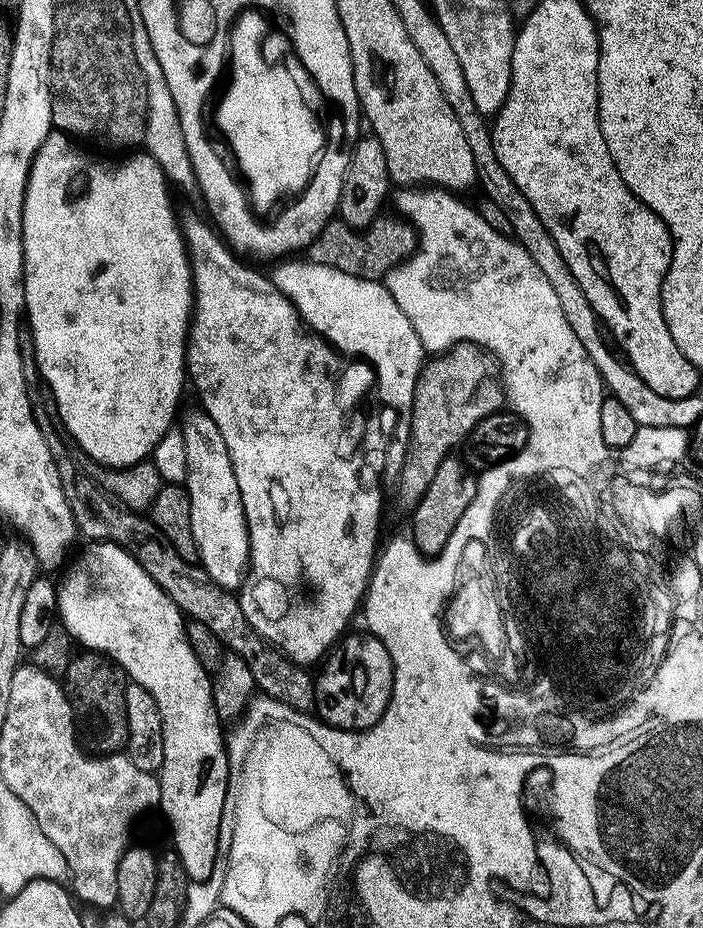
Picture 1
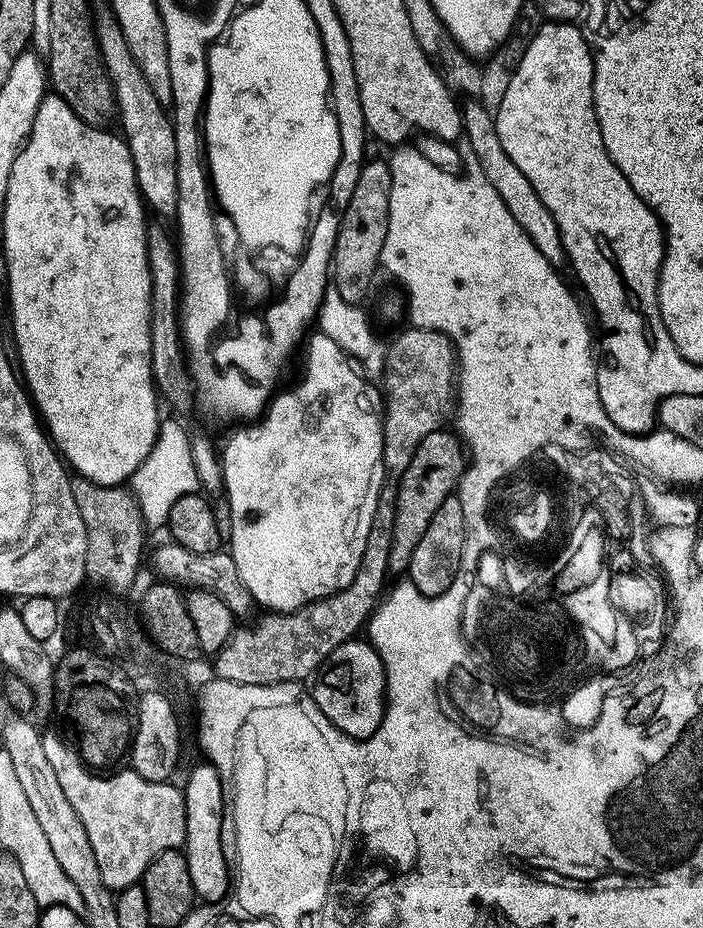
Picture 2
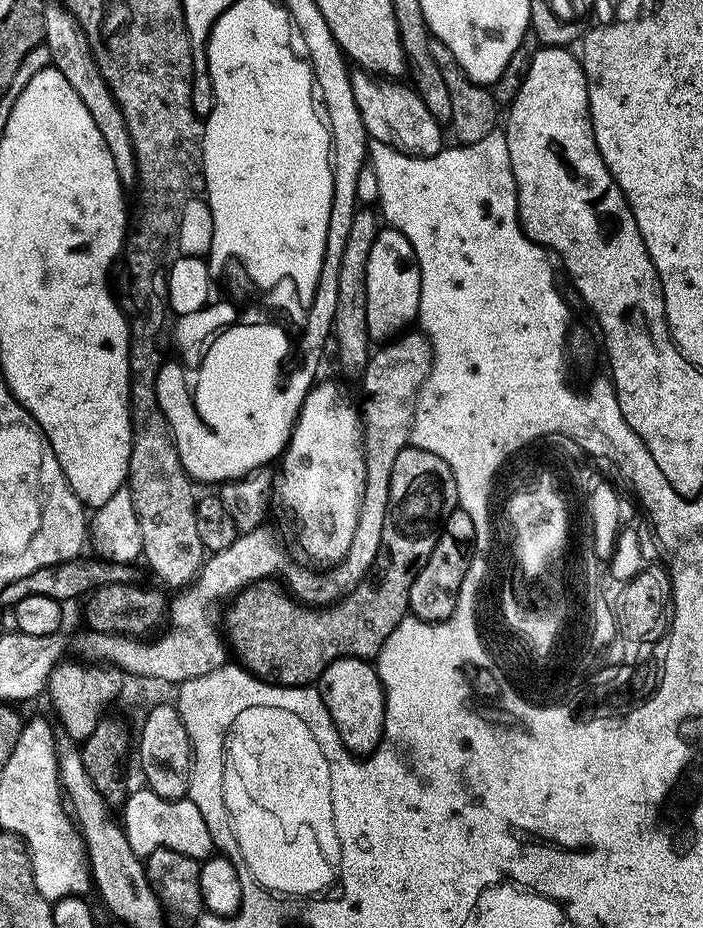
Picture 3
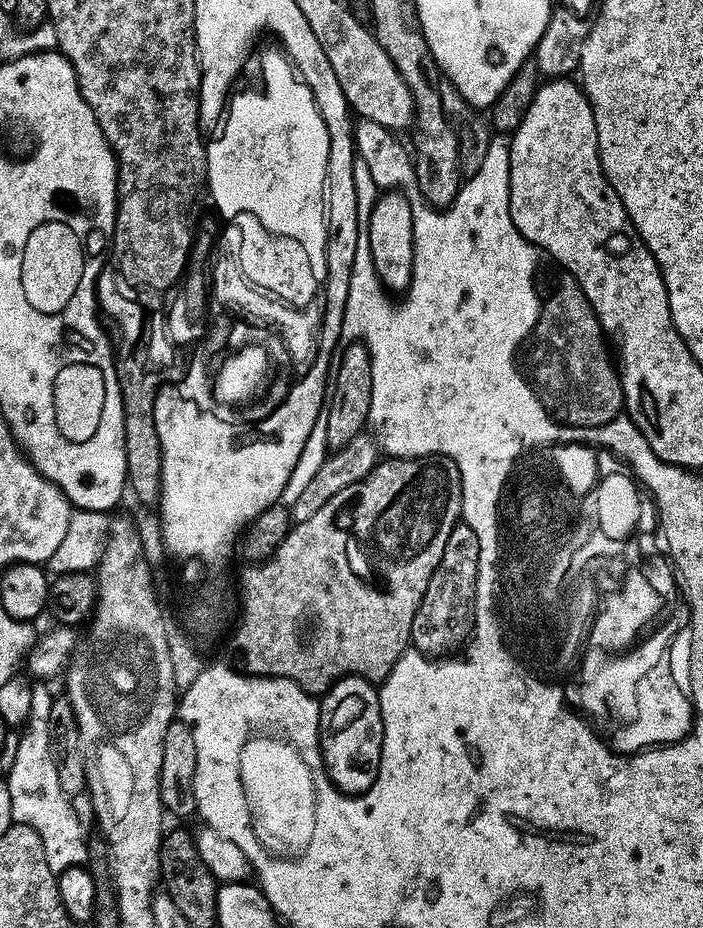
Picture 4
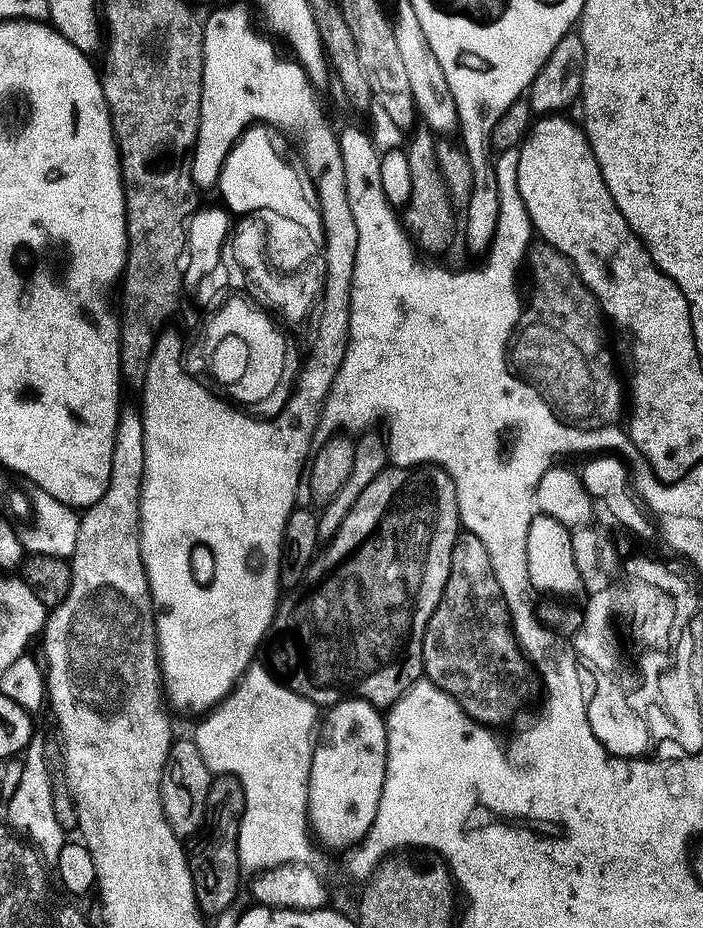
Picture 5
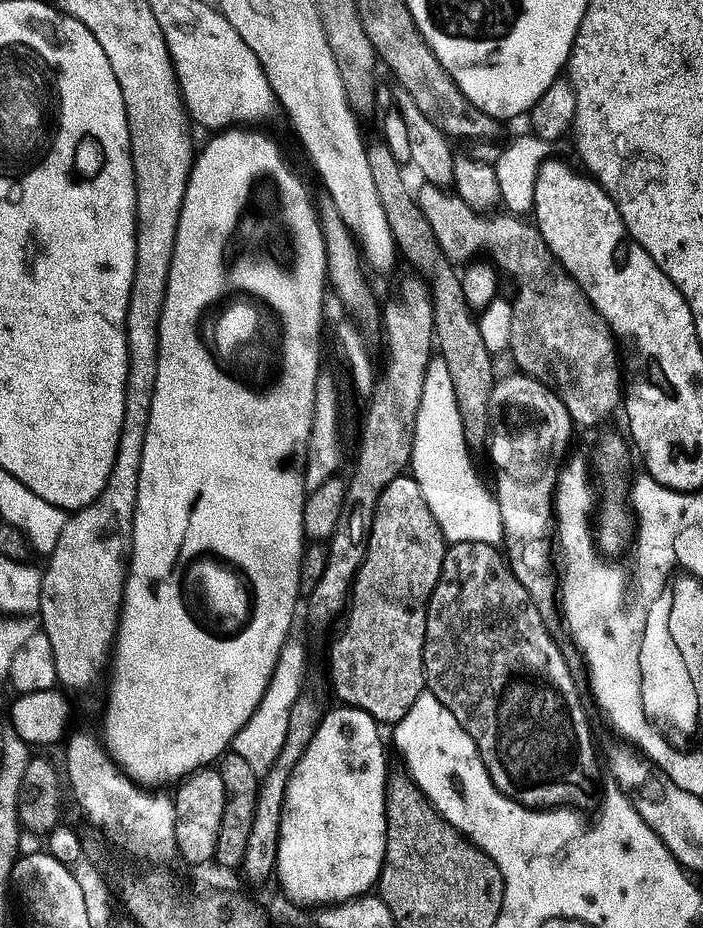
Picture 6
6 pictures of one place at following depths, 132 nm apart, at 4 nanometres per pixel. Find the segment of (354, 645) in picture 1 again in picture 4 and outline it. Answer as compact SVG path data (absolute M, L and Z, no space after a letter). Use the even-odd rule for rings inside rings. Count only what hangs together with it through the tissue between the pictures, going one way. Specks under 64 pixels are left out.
M361 676L337 680L320 703L320 748L325 770L345 796L363 796L374 786L384 753L384 719L377 685Z

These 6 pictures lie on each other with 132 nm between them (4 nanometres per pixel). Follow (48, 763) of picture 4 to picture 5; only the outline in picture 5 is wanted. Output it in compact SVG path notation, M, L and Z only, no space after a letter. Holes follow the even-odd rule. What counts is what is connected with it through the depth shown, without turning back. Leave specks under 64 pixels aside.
M40 734L33 735L30 746L23 757L22 782L18 790L8 800L8 817L6 822L10 828L24 837L40 853L41 860L48 866L55 866L59 855L68 843L68 834L56 816L53 771L48 764L46 740Z

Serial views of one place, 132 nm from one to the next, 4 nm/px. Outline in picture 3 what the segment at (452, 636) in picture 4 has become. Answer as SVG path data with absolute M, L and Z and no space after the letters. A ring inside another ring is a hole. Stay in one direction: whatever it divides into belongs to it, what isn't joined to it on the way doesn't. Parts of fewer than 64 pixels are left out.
M463 510L447 517L440 541L430 554L430 558L416 575L414 586L410 590L408 603L411 615L424 624L445 624L451 616L456 615L456 607L460 601L460 591L466 582L466 574L472 568L472 557L476 543L474 518Z

